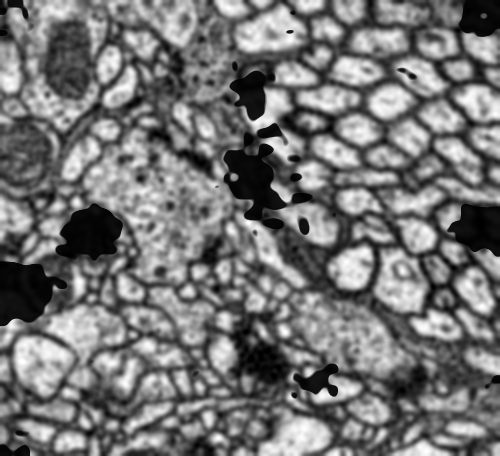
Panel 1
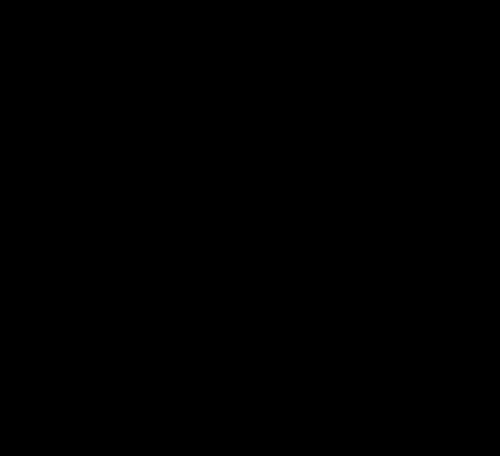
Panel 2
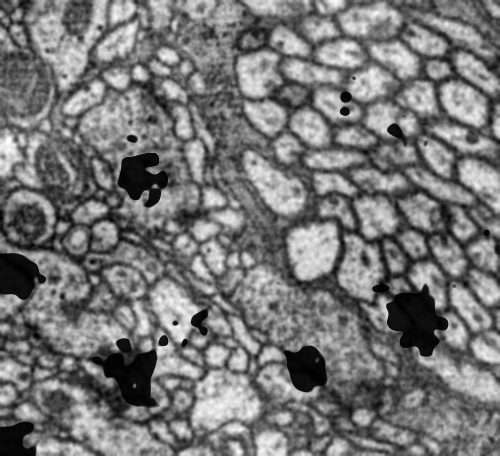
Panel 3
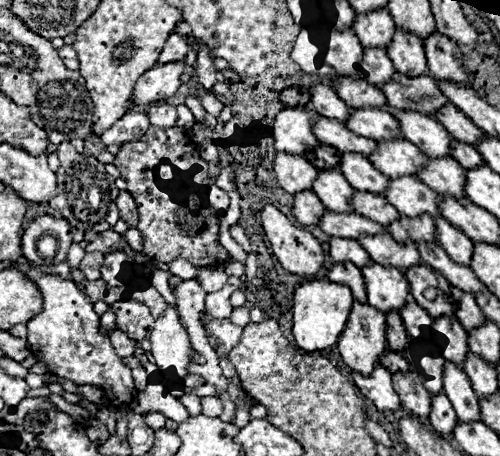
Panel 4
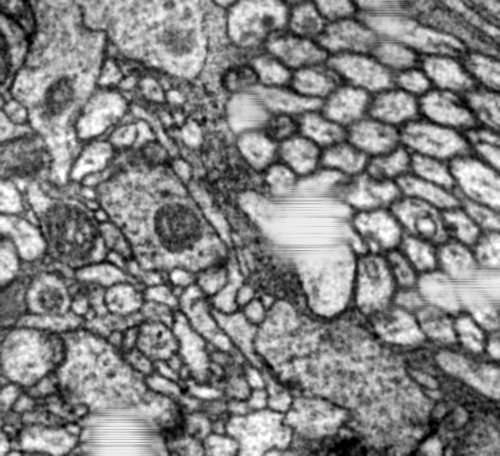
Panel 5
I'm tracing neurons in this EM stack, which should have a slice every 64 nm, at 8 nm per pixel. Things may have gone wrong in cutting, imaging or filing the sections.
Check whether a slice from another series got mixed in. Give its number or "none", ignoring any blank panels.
none

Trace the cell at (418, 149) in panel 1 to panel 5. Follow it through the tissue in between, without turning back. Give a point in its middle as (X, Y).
(376, 139)

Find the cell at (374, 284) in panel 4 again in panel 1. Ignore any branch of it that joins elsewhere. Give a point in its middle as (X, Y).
(420, 236)

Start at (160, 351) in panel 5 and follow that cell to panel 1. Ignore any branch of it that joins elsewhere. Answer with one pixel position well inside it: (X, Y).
(146, 320)

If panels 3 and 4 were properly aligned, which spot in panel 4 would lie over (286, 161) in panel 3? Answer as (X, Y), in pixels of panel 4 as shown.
(310, 225)

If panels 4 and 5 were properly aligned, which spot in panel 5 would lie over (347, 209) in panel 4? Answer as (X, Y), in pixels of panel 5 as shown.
(324, 172)

